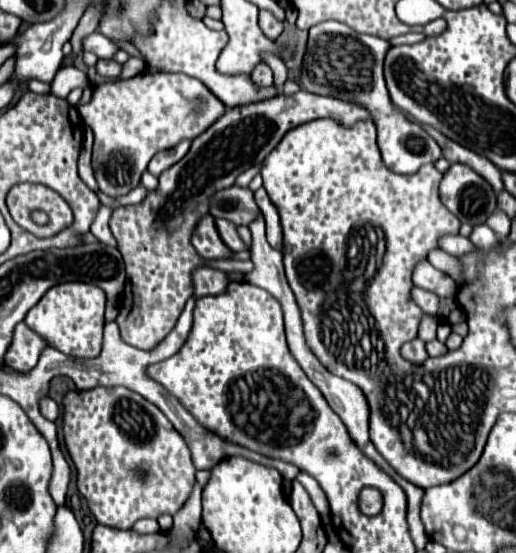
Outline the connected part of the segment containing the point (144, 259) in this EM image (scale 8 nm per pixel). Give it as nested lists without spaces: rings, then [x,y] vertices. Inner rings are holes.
[[[309,91],[235,107],[193,139],[189,153],[159,175],[159,187],[149,191],[141,203],[117,207],[113,211],[109,223],[111,233],[117,239],[117,249],[123,253],[127,265],[127,287],[119,301],[119,315],[115,319],[125,343],[151,351],[175,327],[185,301],[193,295],[193,271],[205,267],[205,259],[191,245],[191,237],[201,217],[209,215],[211,195],[231,187],[237,175],[249,167],[263,163],[287,131],[323,117],[335,119],[343,127],[351,127],[363,119],[373,119],[359,103]]]

